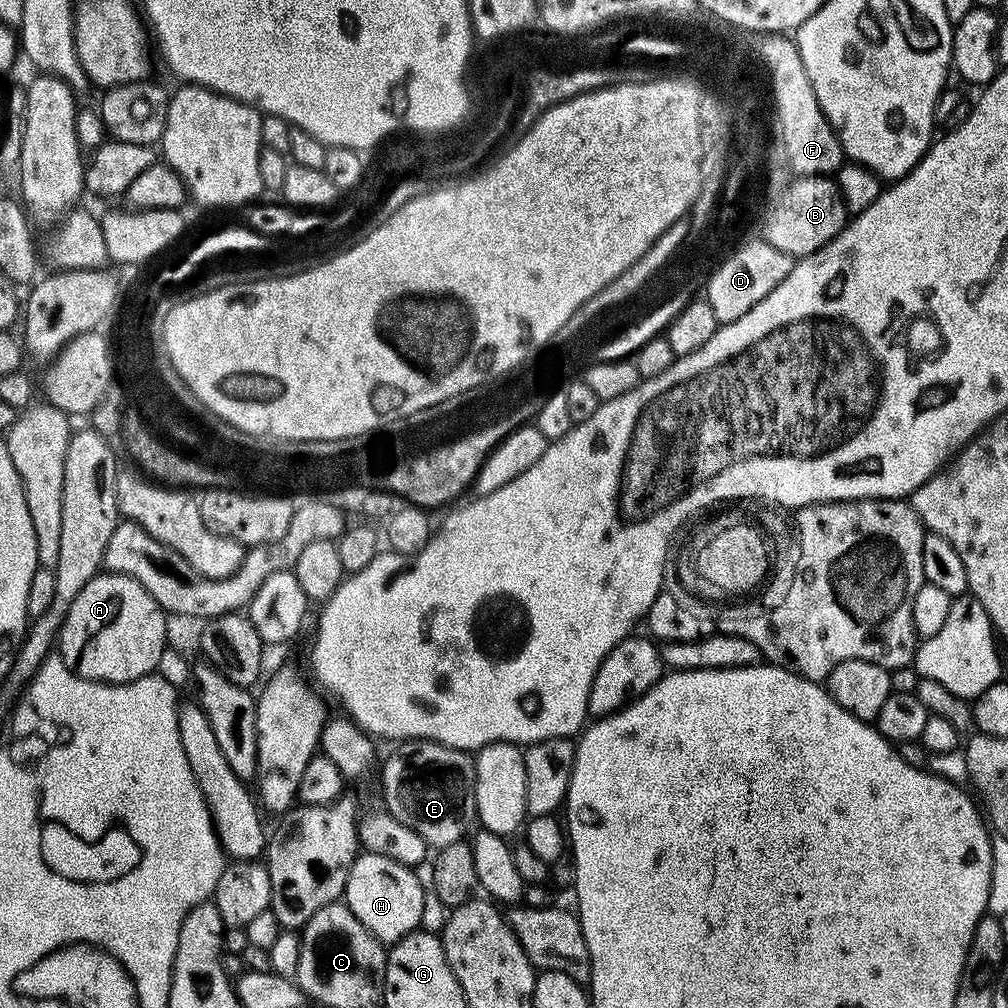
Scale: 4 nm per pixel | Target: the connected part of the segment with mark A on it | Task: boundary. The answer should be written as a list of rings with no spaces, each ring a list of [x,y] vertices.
[[[117,572],[97,574],[74,598],[60,627],[58,654],[65,666],[74,674],[99,684],[125,684],[143,676],[151,676],[168,648],[166,636],[167,615],[159,602],[154,599],[134,578],[119,576]]]

